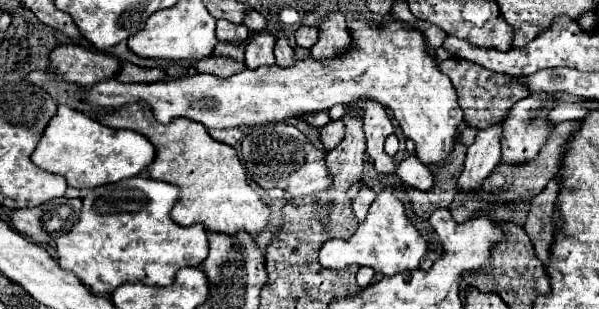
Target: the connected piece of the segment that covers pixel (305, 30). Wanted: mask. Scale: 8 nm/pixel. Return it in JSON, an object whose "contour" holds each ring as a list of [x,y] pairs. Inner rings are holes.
{"contour":[[[301,26],[301,28],[295,32],[297,46],[299,46],[299,48],[311,48],[311,46],[317,42],[317,34],[319,34],[319,30],[317,30],[315,26]]]}

